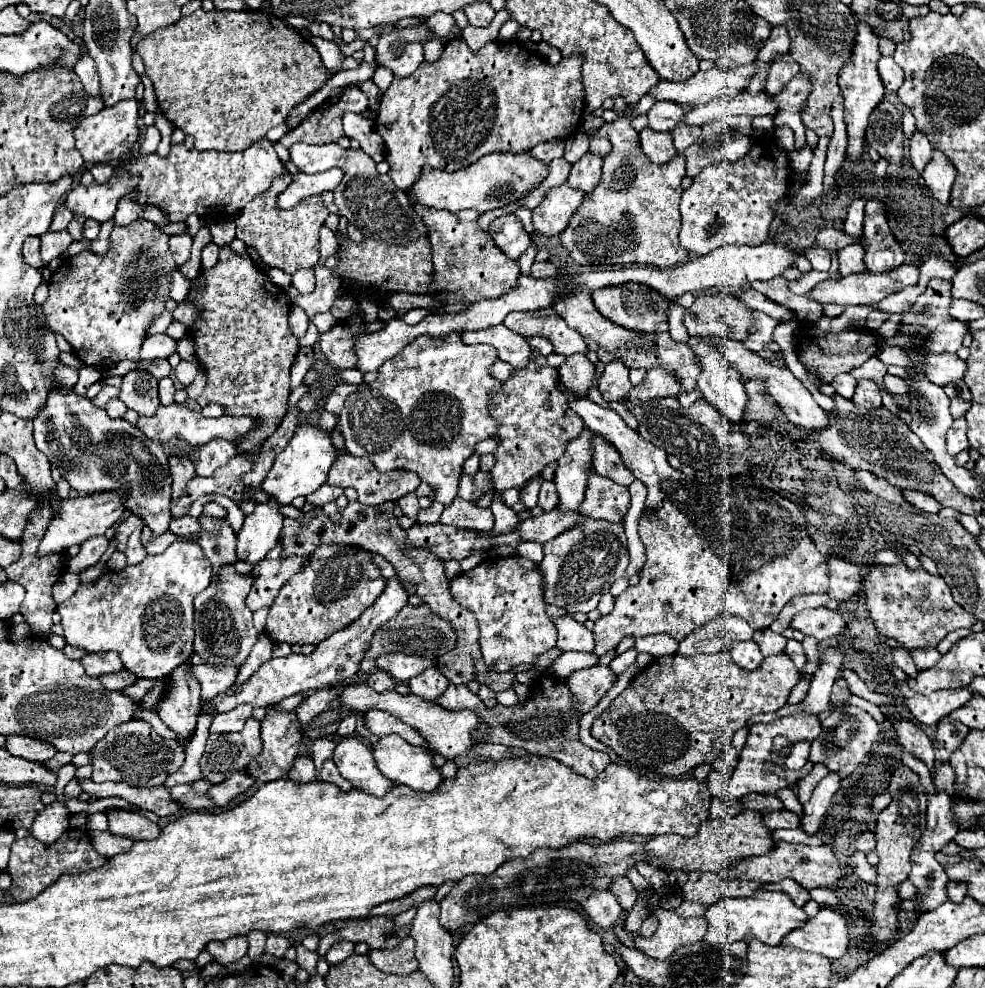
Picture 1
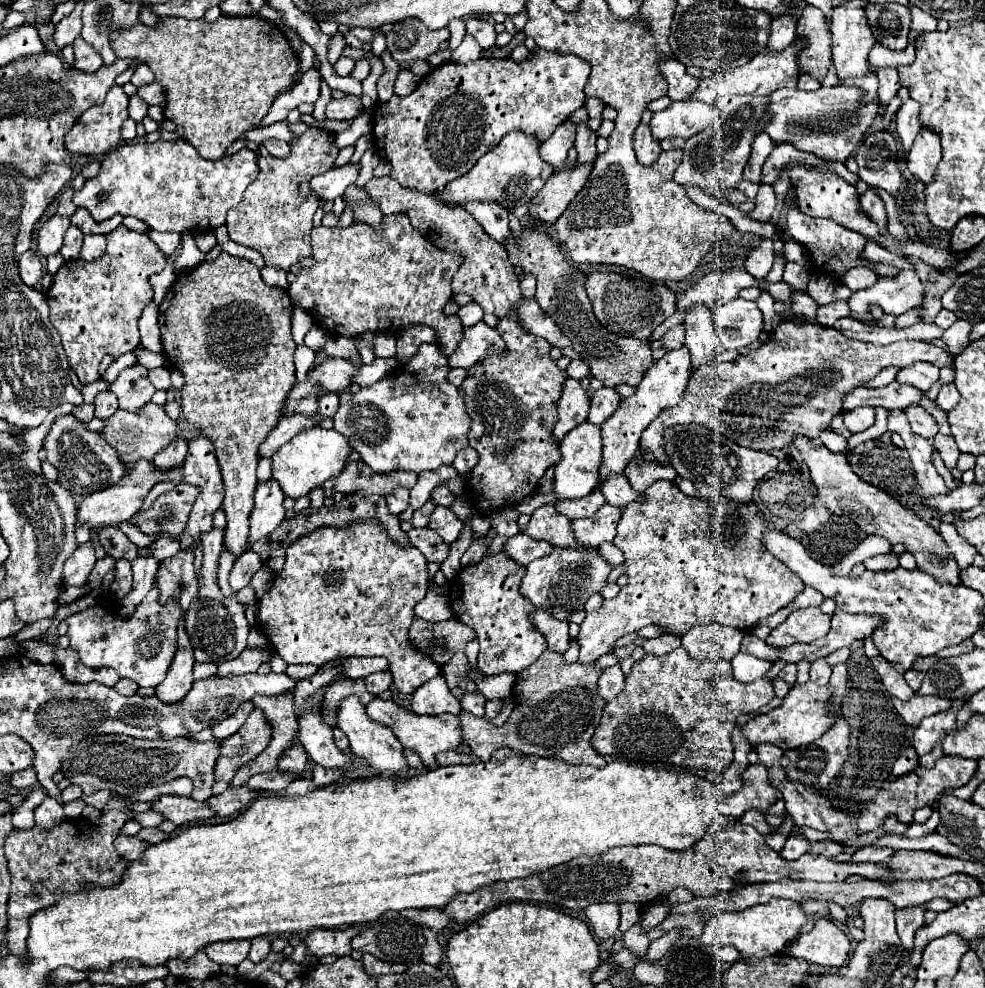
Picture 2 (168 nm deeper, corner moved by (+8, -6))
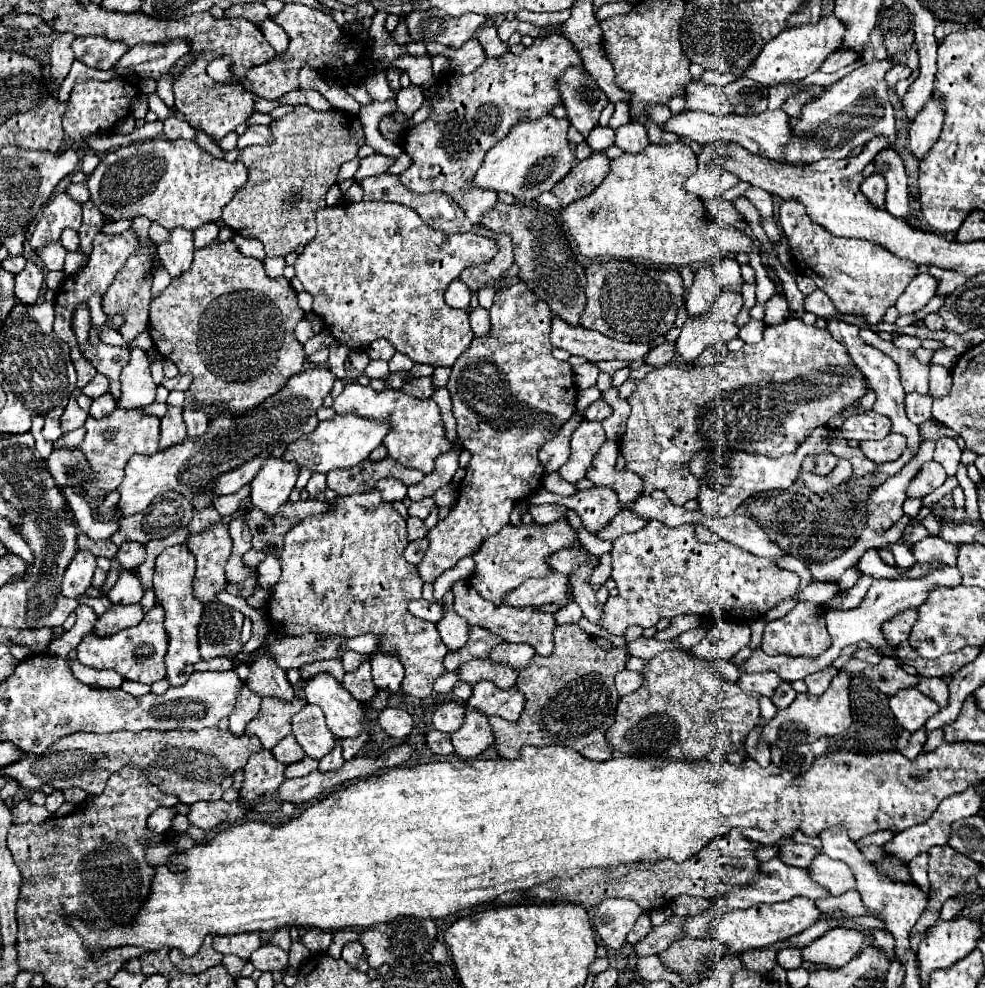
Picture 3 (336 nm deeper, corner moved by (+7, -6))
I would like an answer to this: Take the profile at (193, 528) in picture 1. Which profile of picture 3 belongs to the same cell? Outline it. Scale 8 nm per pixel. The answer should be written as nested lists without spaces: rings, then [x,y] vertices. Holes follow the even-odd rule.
[[[122,543],[118,547],[118,555],[116,555],[116,561],[122,569],[134,569],[138,565],[144,563],[144,555],[146,555],[146,549],[144,545],[140,543]]]

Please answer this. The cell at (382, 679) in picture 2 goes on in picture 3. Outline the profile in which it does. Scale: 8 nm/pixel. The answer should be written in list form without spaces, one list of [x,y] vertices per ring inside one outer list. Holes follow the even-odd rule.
[[[376,653],[372,655],[372,677],[378,689],[396,693],[400,691],[400,685],[404,679],[404,667],[396,655]]]

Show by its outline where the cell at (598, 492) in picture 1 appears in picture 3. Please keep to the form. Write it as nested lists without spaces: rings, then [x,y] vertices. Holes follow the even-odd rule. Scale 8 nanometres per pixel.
[[[530,505],[528,513],[532,515],[534,523],[540,523],[540,525],[554,523],[556,519],[566,517],[566,509],[562,505]]]

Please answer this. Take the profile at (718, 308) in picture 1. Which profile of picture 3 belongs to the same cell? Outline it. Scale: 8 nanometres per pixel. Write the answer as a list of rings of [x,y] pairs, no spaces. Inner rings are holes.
[[[662,343],[662,345],[658,345],[656,349],[652,349],[650,355],[648,355],[644,361],[646,361],[648,365],[652,365],[652,367],[660,367],[660,365],[670,363],[672,357],[674,357],[674,345],[672,345],[672,343]]]

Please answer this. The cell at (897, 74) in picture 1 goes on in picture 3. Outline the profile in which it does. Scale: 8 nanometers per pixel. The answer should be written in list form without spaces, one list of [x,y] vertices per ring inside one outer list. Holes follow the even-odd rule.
[[[896,65],[896,67],[892,67],[892,69],[886,73],[888,87],[894,87],[898,81],[908,79],[910,75],[912,75],[912,71],[910,71],[910,67],[906,67],[906,65]]]

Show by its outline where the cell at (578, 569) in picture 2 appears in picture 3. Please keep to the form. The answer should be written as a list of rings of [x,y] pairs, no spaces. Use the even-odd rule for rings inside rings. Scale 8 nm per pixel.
[[[550,571],[550,575],[542,579],[526,579],[514,591],[506,593],[506,597],[502,599],[502,603],[510,607],[538,607],[546,603],[568,605],[570,601],[572,597],[568,595],[568,577],[560,575],[558,571]]]

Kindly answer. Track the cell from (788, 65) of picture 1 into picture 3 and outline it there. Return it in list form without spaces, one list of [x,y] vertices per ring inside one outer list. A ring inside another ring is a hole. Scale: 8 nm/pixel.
[[[834,13],[822,17],[818,23],[790,27],[790,29],[782,31],[782,35],[778,35],[778,39],[772,39],[770,43],[766,43],[762,55],[758,55],[756,63],[752,63],[744,71],[742,77],[754,79],[766,87],[774,87],[784,81],[804,79],[806,75],[814,73],[826,61],[826,57],[830,53],[834,53],[842,47],[844,33],[846,33],[846,25],[840,19],[836,19]]]

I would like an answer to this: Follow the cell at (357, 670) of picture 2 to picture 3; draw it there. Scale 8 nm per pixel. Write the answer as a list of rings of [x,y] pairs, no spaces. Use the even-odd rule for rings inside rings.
[[[346,651],[340,659],[342,659],[342,665],[344,665],[346,673],[350,673],[350,671],[356,671],[356,669],[358,669],[358,665],[362,663],[362,659],[368,659],[368,657],[366,657],[366,655],[362,655],[362,653]]]

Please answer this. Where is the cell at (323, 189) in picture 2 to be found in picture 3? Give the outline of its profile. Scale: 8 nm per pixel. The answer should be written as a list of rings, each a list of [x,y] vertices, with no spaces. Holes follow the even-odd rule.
[[[376,153],[376,155],[370,155],[370,157],[364,157],[362,161],[360,161],[360,169],[358,169],[358,173],[356,173],[356,183],[358,181],[362,181],[364,177],[370,177],[370,175],[380,175],[380,173],[386,173],[388,171],[388,167],[390,165],[394,165],[394,157],[386,157],[386,155],[380,155],[380,153]]]

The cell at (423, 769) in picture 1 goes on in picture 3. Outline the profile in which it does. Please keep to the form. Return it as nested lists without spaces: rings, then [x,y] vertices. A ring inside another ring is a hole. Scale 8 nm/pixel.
[[[318,673],[304,681],[306,701],[322,707],[330,731],[338,739],[356,737],[364,729],[364,705],[330,673]]]

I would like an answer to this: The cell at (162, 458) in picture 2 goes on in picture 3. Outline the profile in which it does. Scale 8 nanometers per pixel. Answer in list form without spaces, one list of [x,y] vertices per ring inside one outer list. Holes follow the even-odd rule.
[[[170,407],[166,415],[160,419],[160,449],[170,447],[172,443],[180,443],[186,439],[186,425],[182,421],[182,409],[180,407]]]

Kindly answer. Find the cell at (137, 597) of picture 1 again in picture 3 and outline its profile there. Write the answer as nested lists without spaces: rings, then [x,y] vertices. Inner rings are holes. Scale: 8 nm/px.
[[[154,607],[136,627],[122,629],[110,637],[94,637],[94,633],[86,635],[78,645],[78,661],[92,669],[114,669],[122,679],[140,681],[152,685],[166,677],[166,631],[164,631],[164,615],[162,607]]]

